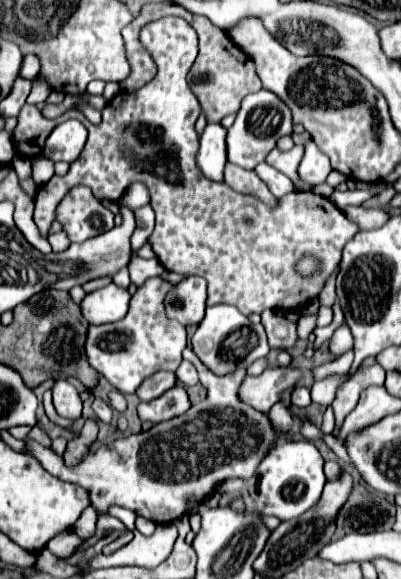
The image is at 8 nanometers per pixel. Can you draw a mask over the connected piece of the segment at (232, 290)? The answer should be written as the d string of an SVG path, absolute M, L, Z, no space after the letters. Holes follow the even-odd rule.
M162 17L142 27L140 41L144 49L152 55L152 61L156 61L158 71L152 77L152 81L148 81L142 89L134 93L122 91L112 101L108 101L102 111L100 125L92 125L78 111L66 111L64 115L54 119L54 121L64 121L64 119L82 121L84 127L88 129L88 141L80 157L72 163L70 171L64 177L52 177L46 185L38 187L34 223L38 225L40 233L48 237L58 203L76 185L90 187L99 200L119 201L126 187L138 181L148 187L150 205L156 213L156 225L152 235L148 237L148 243L152 245L164 269L176 273L200 275L208 281L208 305L230 303L238 307L238 311L244 315L262 313L264 309L274 309L274 307L282 307L286 311L294 309L302 311L312 297L320 295L326 279L340 263L344 243L348 243L348 239L352 239L358 233L358 227L352 221L348 221L346 215L338 211L338 207L330 199L320 197L312 191L308 191L308 195L292 191L286 197L278 199L276 207L268 207L266 203L260 203L256 195L242 195L238 191L232 191L226 183L212 183L210 179L204 179L204 175L200 175L200 169L196 167L198 137L194 131L194 123L200 115L200 105L186 83L186 75L198 55L196 31L180 17ZM304 253L312 253L320 257L324 263L324 269L320 271L322 275L320 277L316 275L312 281L296 275L294 271L296 261Z

